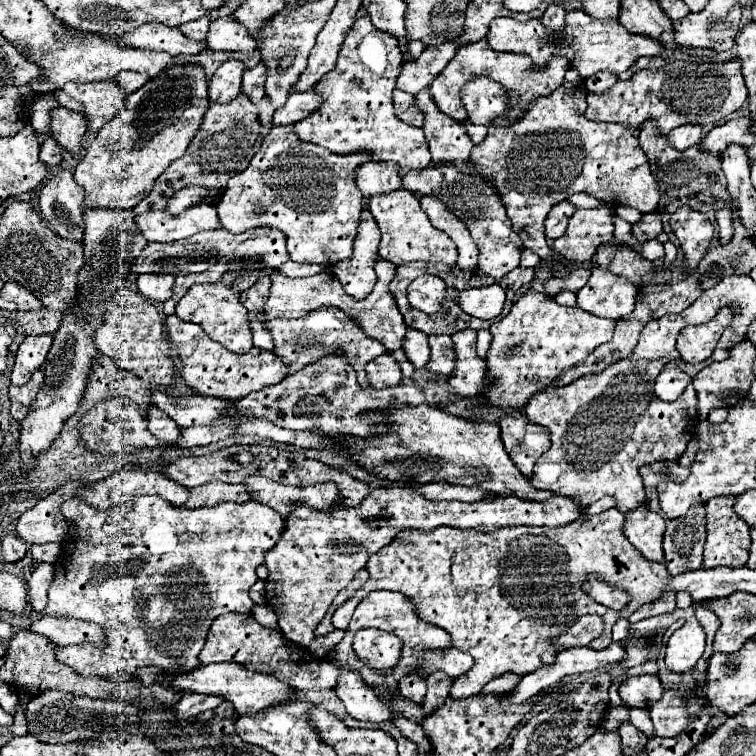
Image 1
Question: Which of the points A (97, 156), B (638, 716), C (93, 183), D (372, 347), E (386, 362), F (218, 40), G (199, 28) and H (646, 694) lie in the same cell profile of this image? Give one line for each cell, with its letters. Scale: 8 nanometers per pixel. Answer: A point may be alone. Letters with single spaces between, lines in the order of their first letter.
A C
B
D
E
F
G
H

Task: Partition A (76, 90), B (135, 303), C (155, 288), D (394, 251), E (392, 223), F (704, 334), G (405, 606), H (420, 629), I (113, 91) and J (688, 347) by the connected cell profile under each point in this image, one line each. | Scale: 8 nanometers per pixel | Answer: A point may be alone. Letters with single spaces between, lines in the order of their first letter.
A I
B
C
D E
F J
G H

